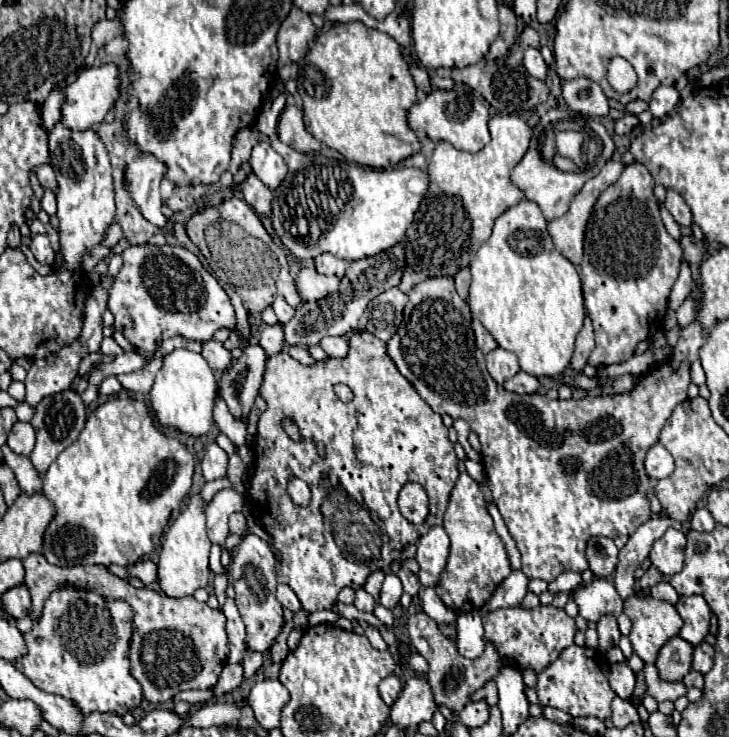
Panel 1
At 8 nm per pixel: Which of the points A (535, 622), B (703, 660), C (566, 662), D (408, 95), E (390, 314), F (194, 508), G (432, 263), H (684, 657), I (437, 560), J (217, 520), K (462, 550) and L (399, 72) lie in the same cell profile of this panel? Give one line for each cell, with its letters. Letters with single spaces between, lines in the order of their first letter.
A
B
C
D L
E
F
G
H
I
J
K

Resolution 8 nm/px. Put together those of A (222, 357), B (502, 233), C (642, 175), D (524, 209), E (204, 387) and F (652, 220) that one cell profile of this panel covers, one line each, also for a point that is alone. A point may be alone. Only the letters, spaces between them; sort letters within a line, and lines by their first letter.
A
B D
C F
E

